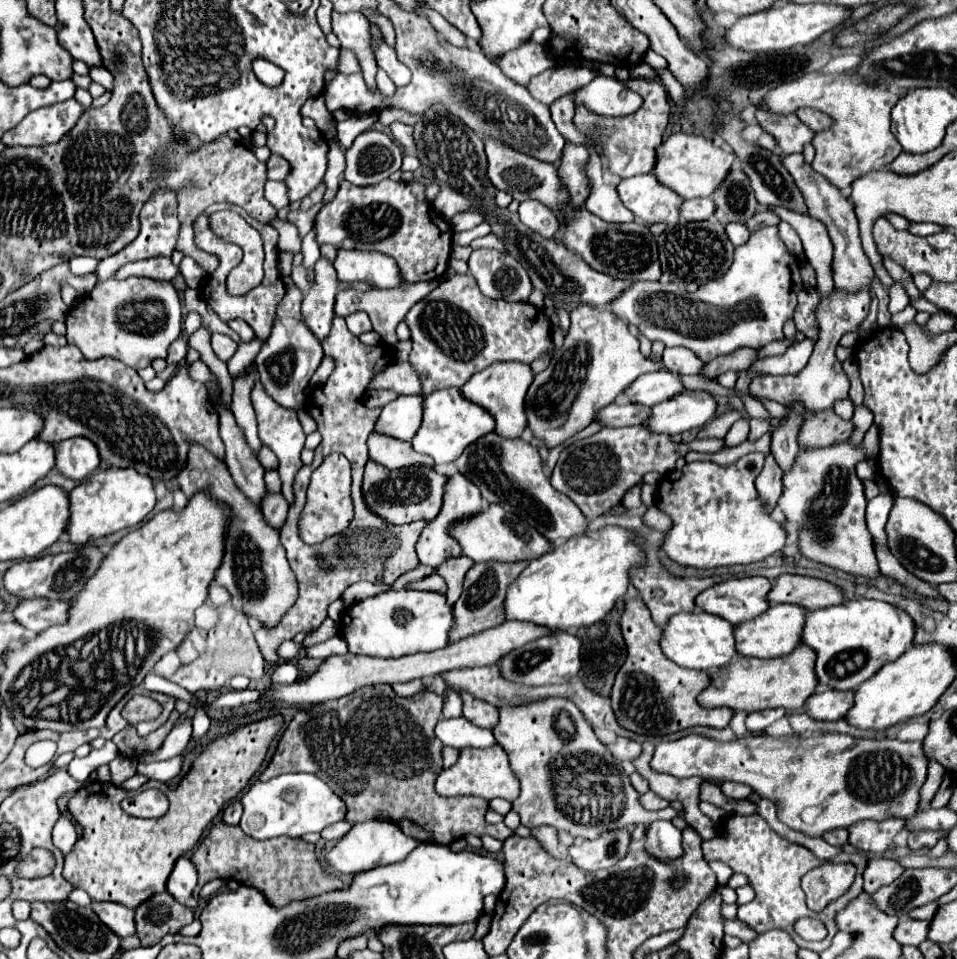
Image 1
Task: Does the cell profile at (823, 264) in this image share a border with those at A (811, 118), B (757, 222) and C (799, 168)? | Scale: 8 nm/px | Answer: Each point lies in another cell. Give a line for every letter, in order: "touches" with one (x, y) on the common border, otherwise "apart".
A: apart
B: touches (773, 212)
C: touches (829, 242)

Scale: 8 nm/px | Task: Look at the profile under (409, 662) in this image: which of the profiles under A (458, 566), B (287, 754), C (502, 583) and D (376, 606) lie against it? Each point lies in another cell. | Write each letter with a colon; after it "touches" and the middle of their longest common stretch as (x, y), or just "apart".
A: apart
B: touches (348, 694)
C: touches (477, 633)
D: touches (396, 657)

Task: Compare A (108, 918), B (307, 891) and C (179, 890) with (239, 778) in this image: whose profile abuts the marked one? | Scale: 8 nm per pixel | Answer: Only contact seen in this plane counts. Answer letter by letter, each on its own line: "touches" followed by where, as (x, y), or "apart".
A: touches (116, 903)
B: touches (201, 838)
C: touches (171, 871)

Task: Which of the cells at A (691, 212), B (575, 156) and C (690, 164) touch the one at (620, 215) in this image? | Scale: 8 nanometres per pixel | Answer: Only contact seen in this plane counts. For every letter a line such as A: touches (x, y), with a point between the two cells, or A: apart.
A: apart
B: touches (586, 178)
C: apart

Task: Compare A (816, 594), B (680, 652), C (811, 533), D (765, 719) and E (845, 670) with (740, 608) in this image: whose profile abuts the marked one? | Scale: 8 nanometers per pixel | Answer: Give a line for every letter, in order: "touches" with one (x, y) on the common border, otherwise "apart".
A: touches (767, 593)
B: touches (720, 616)
C: apart
D: apart
E: apart

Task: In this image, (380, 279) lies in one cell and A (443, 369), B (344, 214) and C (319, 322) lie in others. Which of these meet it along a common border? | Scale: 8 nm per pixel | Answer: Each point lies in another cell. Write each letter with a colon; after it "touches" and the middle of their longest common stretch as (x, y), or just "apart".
A: apart
B: touches (378, 251)
C: touches (335, 272)

